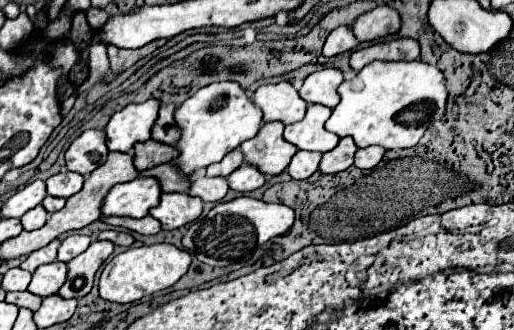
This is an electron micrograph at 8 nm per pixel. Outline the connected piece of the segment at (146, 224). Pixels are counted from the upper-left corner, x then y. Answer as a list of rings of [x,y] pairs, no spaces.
[[[145,215],[141,219],[133,219],[133,217],[105,217],[103,221],[113,225],[113,227],[125,227],[127,231],[137,231],[137,233],[143,233],[143,235],[151,235],[151,233],[161,231],[159,221],[155,217],[151,217],[151,215]]]

